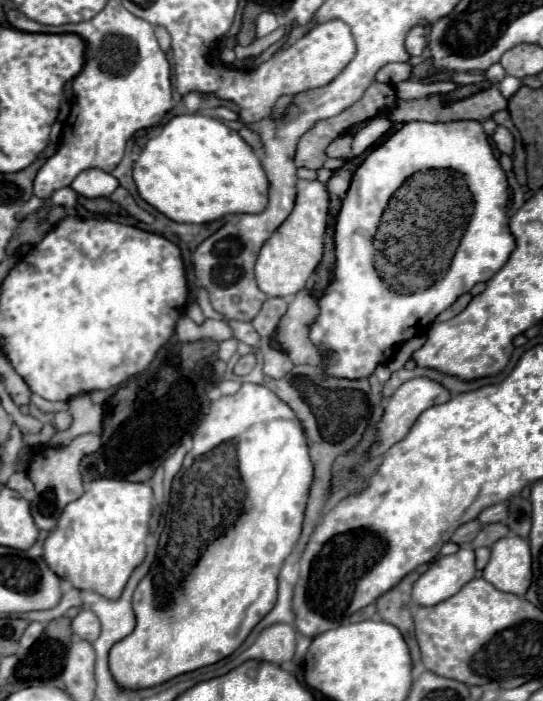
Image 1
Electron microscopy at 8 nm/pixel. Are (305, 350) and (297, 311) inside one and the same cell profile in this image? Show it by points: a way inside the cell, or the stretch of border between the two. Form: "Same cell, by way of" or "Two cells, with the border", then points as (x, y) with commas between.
Same cell, by way of (301, 331)

